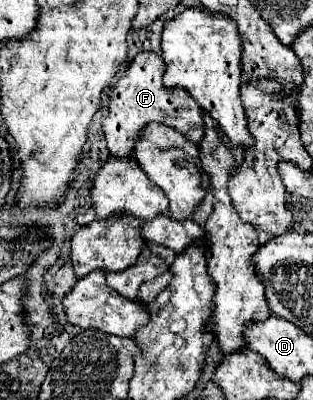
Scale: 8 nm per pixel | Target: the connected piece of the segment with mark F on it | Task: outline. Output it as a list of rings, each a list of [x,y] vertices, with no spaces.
[[[148,50],[148,52],[140,52],[132,60],[122,80],[114,84],[110,92],[110,104],[108,104],[110,114],[106,120],[102,120],[102,130],[106,134],[110,154],[132,156],[134,140],[138,138],[142,126],[146,126],[146,122],[152,122],[152,120],[162,120],[174,126],[194,142],[202,140],[204,122],[202,122],[202,110],[198,102],[194,102],[194,98],[190,98],[190,94],[186,94],[186,90],[180,86],[166,88],[162,84],[162,74],[164,74],[164,60],[156,52]]]

